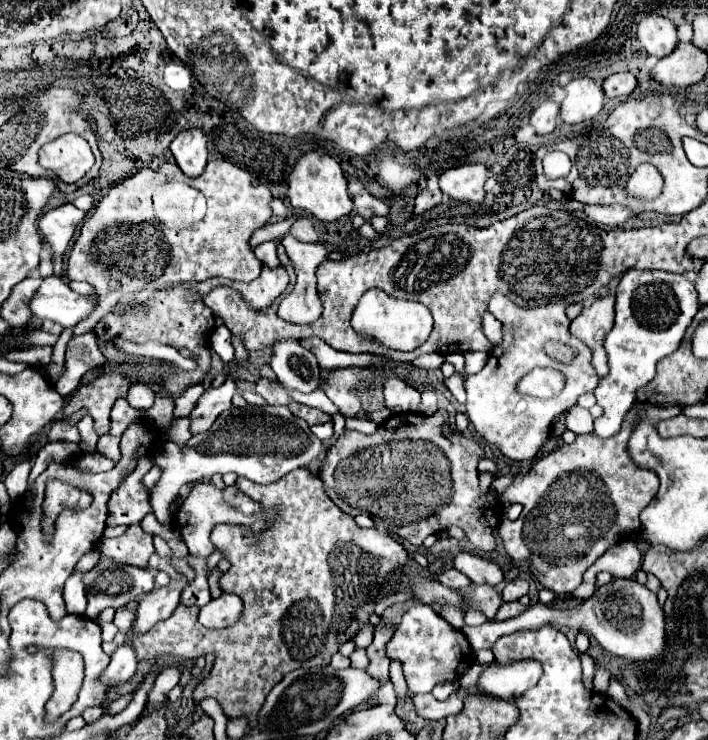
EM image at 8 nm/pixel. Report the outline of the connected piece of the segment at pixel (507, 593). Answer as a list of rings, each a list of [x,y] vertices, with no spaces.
[[[516,578],[516,580],[508,582],[506,588],[502,590],[502,598],[504,598],[504,602],[518,600],[518,598],[522,598],[524,594],[528,594],[528,582],[522,580],[522,578]]]

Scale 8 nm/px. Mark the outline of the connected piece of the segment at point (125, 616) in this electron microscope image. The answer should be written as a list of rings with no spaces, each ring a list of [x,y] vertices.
[[[123,606],[116,610],[113,622],[120,632],[127,633],[131,628],[133,619],[134,612]]]

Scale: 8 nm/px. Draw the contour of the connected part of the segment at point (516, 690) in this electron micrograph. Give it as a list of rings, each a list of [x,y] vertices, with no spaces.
[[[494,660],[490,664],[484,664],[482,674],[478,678],[478,690],[480,694],[514,702],[528,688],[536,686],[540,674],[542,674],[542,666],[540,662],[534,660],[510,662],[506,666]]]

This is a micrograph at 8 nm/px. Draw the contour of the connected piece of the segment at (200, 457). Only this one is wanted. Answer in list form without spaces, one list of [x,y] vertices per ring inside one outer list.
[[[260,406],[260,408],[230,408],[204,434],[192,436],[186,446],[180,450],[174,442],[164,442],[162,450],[156,454],[156,464],[162,468],[158,484],[152,488],[152,508],[158,522],[166,524],[172,518],[168,510],[170,504],[178,498],[182,484],[198,482],[210,478],[212,474],[234,472],[258,484],[270,484],[280,480],[284,474],[296,468],[306,468],[316,460],[328,446],[322,444],[312,432],[302,432],[300,418],[292,418],[292,412],[284,406]]]

